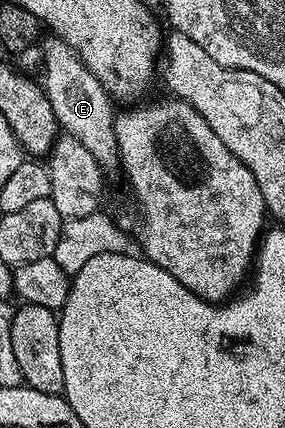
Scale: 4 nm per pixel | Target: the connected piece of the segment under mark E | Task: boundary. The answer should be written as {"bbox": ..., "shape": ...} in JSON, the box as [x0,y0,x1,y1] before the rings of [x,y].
{"bbox":[41,36,118,168],"shape":[[[50,36],[44,42],[41,43],[42,62],[46,65],[44,89],[59,127],[78,138],[103,168],[110,168],[118,162],[118,145],[114,136],[116,109],[110,93],[102,87],[100,80],[96,80],[96,76],[92,76],[92,72],[88,72],[78,53],[64,39]]]}

